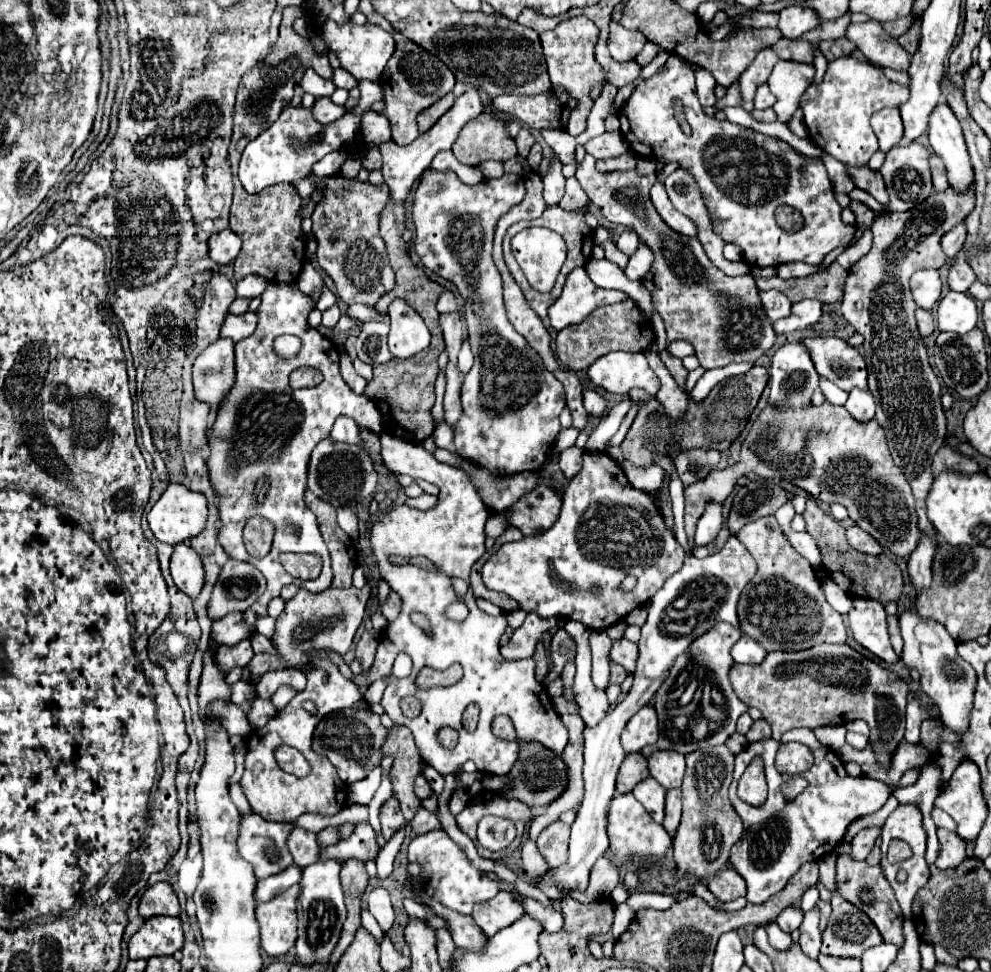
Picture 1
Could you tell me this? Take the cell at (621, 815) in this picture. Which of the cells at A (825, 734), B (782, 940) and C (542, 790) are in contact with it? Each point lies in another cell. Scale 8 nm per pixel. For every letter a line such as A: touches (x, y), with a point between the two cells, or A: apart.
A: apart
B: apart
C: apart

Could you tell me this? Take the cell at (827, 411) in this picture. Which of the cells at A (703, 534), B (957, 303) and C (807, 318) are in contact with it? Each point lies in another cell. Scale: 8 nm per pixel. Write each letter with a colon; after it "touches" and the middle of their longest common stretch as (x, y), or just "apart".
A: touches (700, 517)
B: apart
C: apart

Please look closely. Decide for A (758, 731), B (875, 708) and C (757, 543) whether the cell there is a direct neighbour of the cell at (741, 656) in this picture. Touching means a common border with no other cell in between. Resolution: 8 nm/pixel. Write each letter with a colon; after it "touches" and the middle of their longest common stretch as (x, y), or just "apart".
A: apart
B: touches (752, 664)
C: touches (756, 641)

